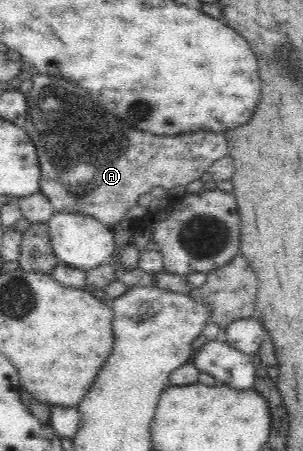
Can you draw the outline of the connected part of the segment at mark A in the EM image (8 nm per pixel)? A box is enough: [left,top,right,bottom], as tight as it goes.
[23,73,228,233]

